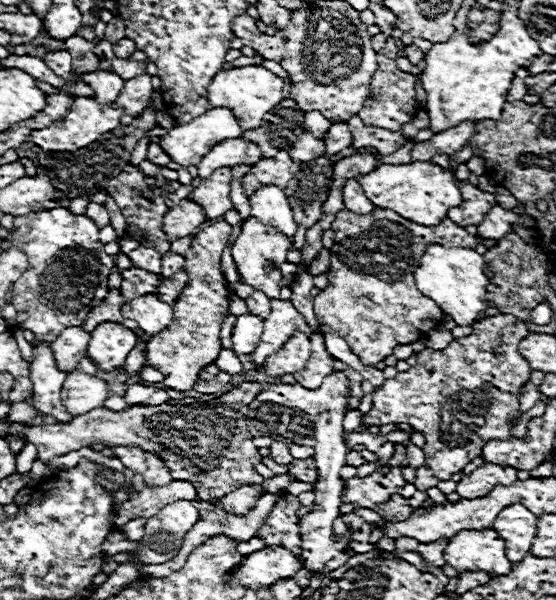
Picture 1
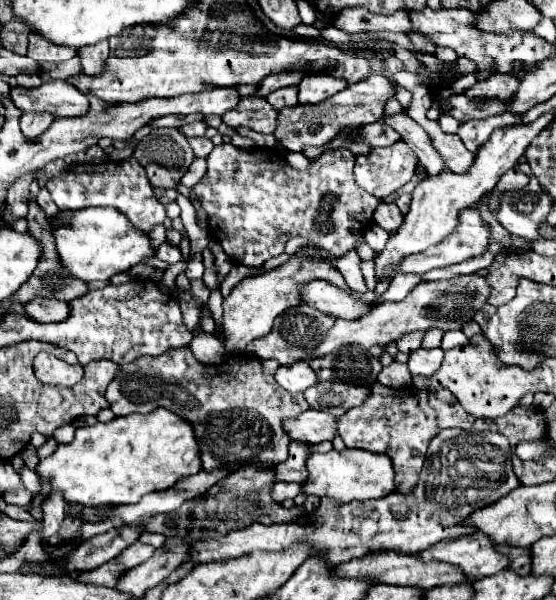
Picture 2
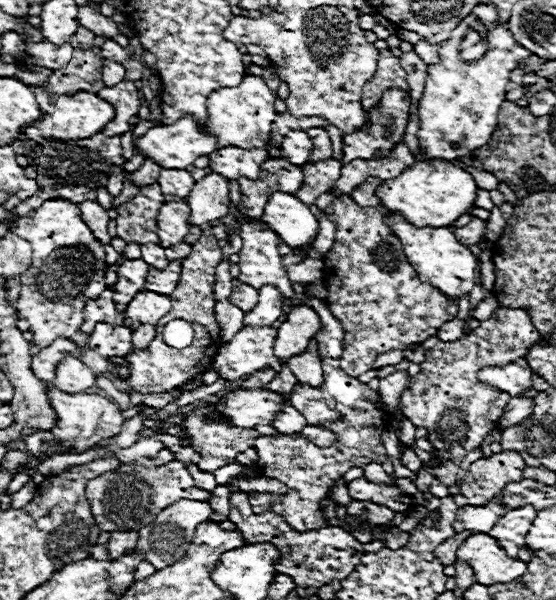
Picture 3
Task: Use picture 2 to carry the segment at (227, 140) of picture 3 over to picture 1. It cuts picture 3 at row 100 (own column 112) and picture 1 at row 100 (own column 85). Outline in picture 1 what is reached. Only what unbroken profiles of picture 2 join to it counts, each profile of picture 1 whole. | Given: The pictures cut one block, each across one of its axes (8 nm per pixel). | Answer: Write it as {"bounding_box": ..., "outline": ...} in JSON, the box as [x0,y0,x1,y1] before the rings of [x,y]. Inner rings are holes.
{"bounding_box":[208,66,284,130],"outline":[[[242,66],[242,68],[222,70],[212,78],[208,86],[208,102],[212,106],[230,108],[238,118],[242,130],[258,128],[264,114],[282,102],[282,86],[284,86],[284,80],[272,74],[270,70],[266,70],[264,66]]]}

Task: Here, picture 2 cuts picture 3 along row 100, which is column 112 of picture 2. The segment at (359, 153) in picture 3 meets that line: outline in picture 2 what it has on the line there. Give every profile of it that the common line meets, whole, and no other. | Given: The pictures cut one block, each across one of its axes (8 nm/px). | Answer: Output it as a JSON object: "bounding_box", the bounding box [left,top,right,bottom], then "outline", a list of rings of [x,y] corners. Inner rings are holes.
{"bounding_box":[106,356,308,470],"outline":[[[166,356],[156,358],[138,358],[128,366],[122,366],[116,372],[116,378],[110,382],[106,390],[106,400],[116,416],[128,414],[146,414],[152,408],[166,408],[182,418],[186,418],[196,432],[204,470],[216,468],[234,468],[240,470],[244,466],[254,464],[278,464],[288,458],[288,436],[282,430],[284,418],[296,418],[304,410],[308,410],[308,402],[304,394],[290,394],[278,386],[274,380],[274,372],[278,370],[276,360],[258,360],[252,356],[242,356],[238,360],[230,360],[222,366],[204,366],[198,360],[170,360]]]}

